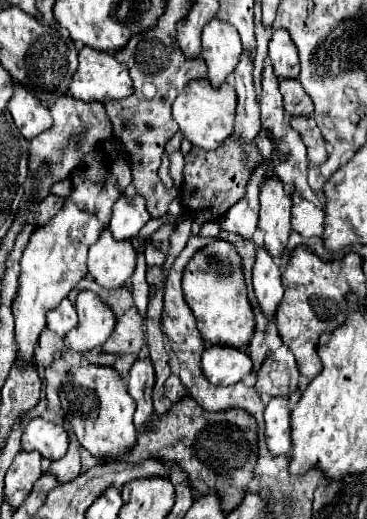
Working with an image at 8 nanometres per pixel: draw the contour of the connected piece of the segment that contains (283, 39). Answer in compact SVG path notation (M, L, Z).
M277 29L273 33L273 39L269 43L269 59L279 79L295 79L301 71L297 47L293 47L293 41L285 29Z

